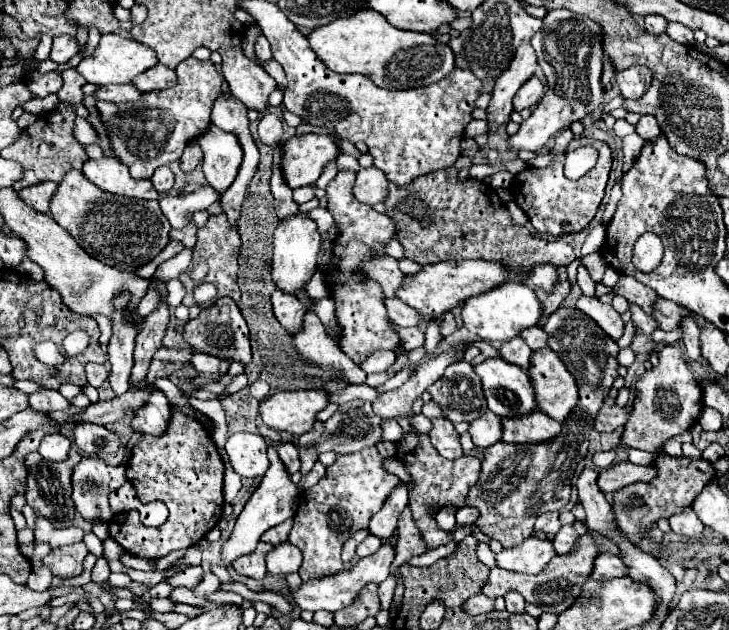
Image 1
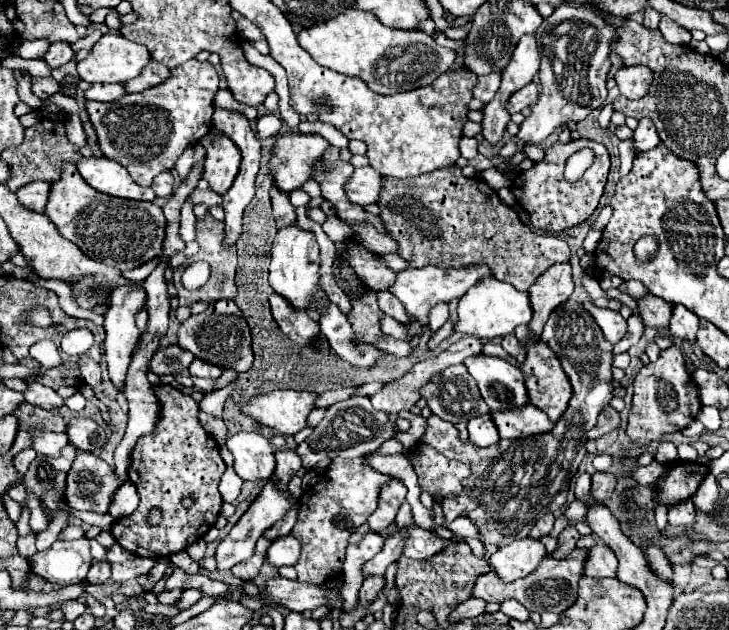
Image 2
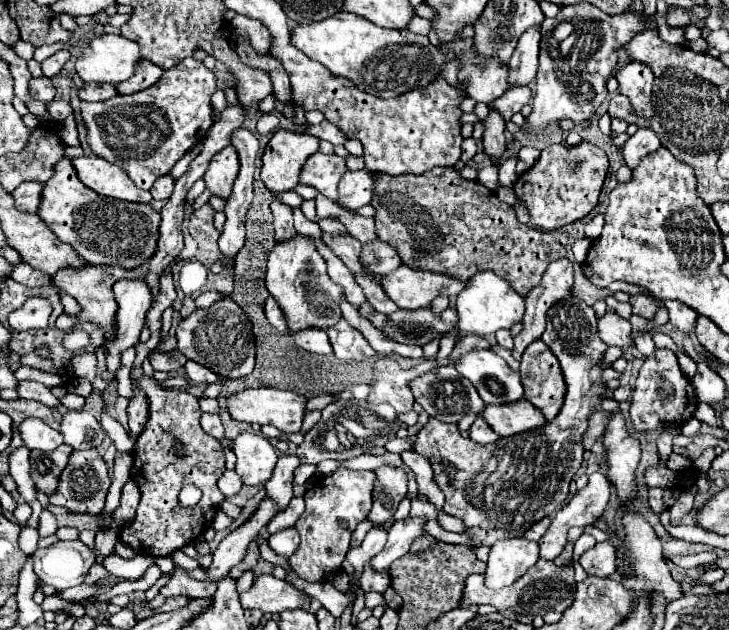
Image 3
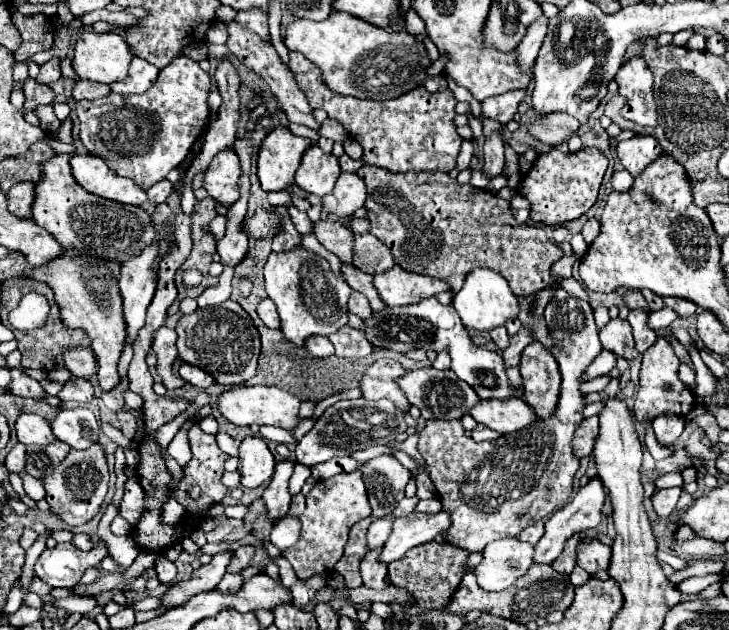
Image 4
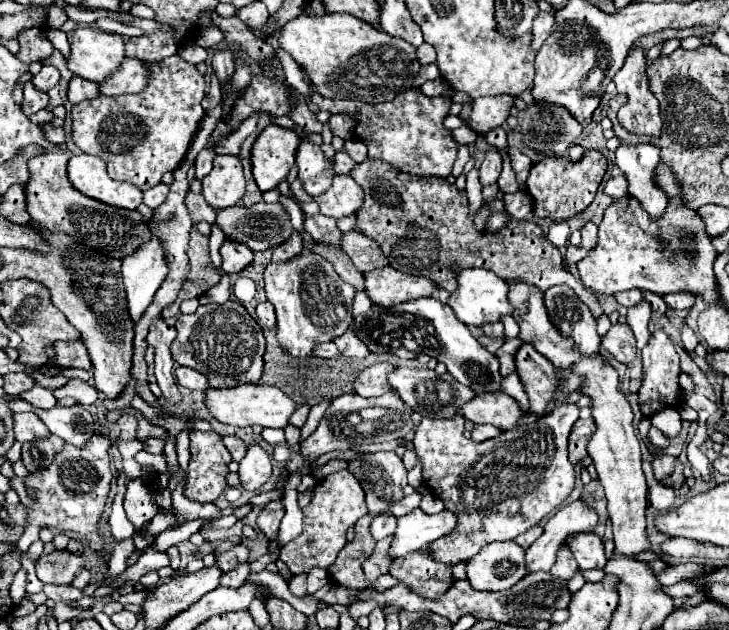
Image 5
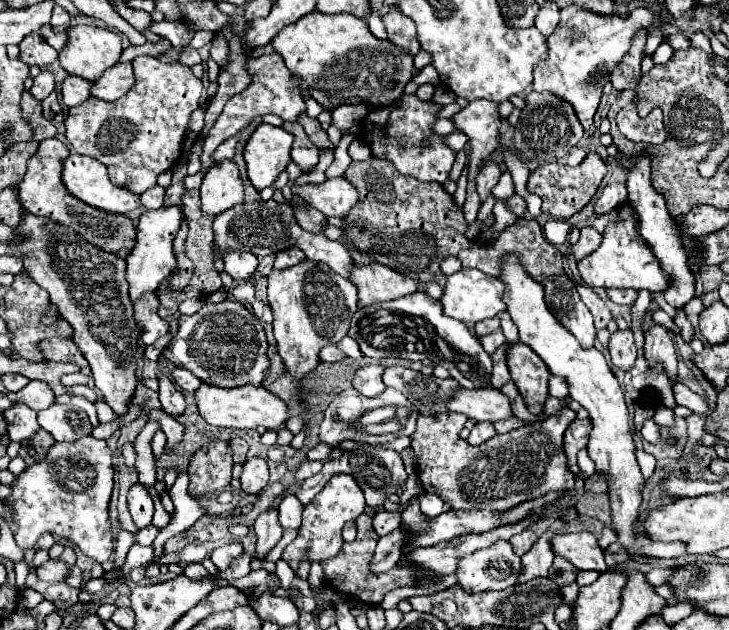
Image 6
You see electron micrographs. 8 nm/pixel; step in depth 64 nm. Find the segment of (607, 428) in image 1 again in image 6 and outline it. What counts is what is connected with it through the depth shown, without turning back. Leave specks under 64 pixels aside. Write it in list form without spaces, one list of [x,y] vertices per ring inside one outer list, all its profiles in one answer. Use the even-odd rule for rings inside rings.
[[[588,418],[584,420],[574,420],[568,430],[564,432],[564,454],[568,460],[568,466],[576,464],[576,454],[578,450],[586,448],[588,442],[588,434],[592,430],[592,422]]]

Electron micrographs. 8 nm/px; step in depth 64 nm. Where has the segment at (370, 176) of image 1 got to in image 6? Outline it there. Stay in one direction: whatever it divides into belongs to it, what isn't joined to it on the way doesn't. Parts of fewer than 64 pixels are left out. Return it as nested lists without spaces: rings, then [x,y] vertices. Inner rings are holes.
[[[342,176],[330,178],[322,184],[294,186],[292,192],[304,198],[312,208],[320,210],[324,216],[346,216],[348,210],[358,202],[358,192]]]

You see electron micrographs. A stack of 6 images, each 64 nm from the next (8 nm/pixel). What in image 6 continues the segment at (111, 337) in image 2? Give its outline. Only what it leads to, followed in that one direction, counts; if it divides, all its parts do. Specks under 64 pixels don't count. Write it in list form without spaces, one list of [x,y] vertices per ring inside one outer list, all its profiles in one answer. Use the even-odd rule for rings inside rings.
[[[168,206],[144,212],[136,226],[136,244],[126,260],[126,280],[130,284],[130,298],[138,300],[144,292],[154,292],[158,284],[176,268],[176,254],[172,242],[180,230],[180,206]]]

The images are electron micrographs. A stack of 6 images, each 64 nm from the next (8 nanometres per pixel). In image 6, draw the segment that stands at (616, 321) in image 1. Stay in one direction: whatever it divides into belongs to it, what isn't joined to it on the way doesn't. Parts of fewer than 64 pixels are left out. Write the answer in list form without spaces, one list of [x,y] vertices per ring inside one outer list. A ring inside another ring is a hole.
[[[624,330],[624,332],[614,332],[610,336],[610,344],[608,344],[608,352],[610,352],[610,362],[624,370],[624,372],[630,372],[632,366],[634,366],[634,360],[638,356],[638,350],[636,350],[636,344],[634,344],[634,336],[630,330]]]

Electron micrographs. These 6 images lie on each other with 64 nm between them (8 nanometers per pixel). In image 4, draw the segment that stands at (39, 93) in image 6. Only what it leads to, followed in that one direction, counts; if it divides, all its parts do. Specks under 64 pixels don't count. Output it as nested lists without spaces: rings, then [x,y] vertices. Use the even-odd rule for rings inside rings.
[[[52,58],[52,60],[48,60],[48,62],[40,68],[40,74],[36,76],[36,82],[50,86],[50,84],[54,84],[60,76],[62,76],[62,72],[60,72],[60,60]]]

